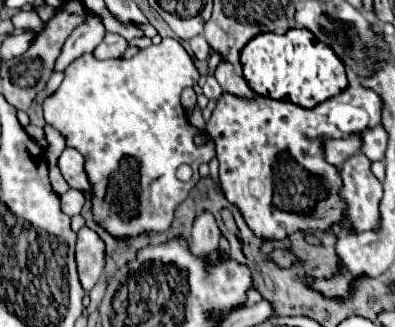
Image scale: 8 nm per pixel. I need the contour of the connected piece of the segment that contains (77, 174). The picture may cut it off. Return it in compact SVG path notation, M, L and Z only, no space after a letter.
M66 147L58 159L58 167L72 189L92 193L92 185L88 183L86 171L84 171L84 157L76 149Z

